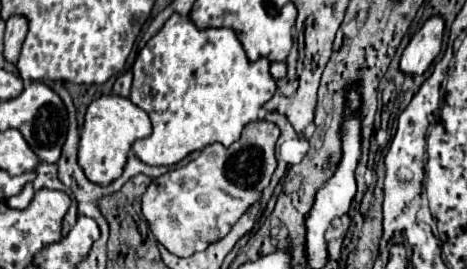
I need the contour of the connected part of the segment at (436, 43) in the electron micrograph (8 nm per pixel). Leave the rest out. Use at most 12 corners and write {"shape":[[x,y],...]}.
{"shape":[[429,18],[401,54],[399,70],[421,76],[441,52],[443,20]]}

